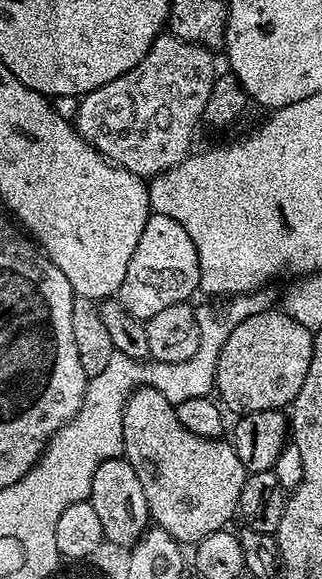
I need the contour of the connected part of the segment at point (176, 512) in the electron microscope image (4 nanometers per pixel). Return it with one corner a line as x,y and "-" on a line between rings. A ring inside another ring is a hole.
143,384
132,389
123,413
122,457
137,472
141,488
145,488
145,500
149,504
151,522
158,529
169,532
180,544
194,544
205,540
213,532
224,529
227,521
236,517
241,500
241,488
245,488
248,471
230,441
223,438
202,438
189,432
177,420
177,412
168,398
154,384

